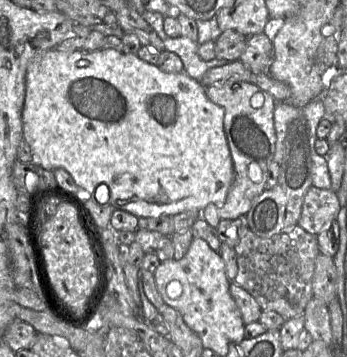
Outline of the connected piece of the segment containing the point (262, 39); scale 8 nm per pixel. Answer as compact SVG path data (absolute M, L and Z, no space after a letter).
M266 33L249 36L244 52L239 60L253 74L268 73L272 61L273 41Z

